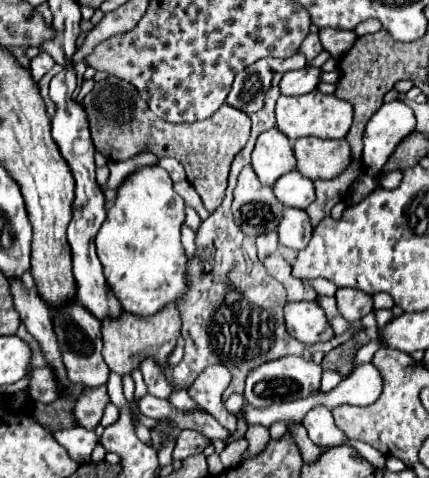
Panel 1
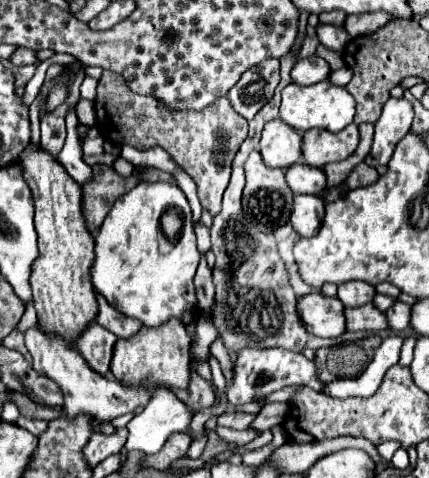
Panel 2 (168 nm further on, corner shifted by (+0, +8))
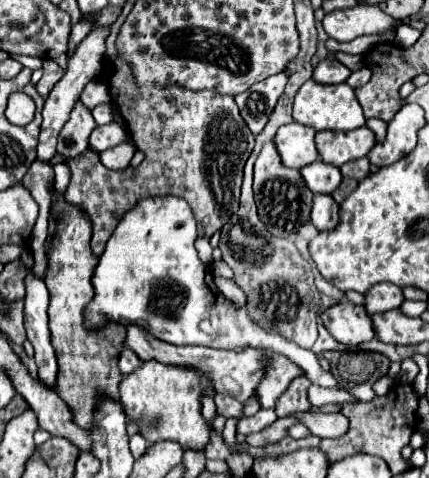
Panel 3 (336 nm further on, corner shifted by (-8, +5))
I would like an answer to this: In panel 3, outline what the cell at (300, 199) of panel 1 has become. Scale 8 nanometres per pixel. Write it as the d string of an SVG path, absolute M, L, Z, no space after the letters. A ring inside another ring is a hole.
M314 161L306 167L302 167L300 173L312 193L332 193L338 189L338 185L342 181L340 169L324 163L324 161Z

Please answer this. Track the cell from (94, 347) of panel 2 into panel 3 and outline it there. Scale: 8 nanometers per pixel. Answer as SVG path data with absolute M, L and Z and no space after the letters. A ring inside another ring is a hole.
M124 347L122 355L120 355L120 371L122 371L124 375L130 375L130 373L136 371L140 365L142 365L142 363L140 363L140 359L136 357L136 353L134 353L132 349Z

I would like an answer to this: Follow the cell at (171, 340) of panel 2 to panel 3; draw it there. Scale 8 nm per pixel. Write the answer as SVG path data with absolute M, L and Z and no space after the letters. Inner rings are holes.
M142 363L138 371L126 375L120 383L120 401L128 423L138 423L138 433L148 443L176 441L184 451L204 451L210 441L210 427L200 415L200 397L200 375L192 375L192 371L176 371L176 367L160 367L160 363Z

